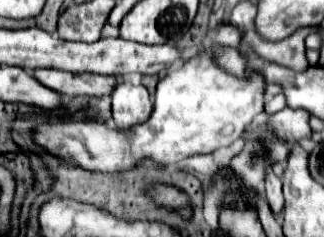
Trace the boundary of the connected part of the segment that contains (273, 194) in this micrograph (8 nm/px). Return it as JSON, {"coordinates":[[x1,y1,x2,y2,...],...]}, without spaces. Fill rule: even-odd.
{"coordinates":[[269,173,265,179,265,197,267,203,275,215,277,221,281,221,281,211,283,211,283,193,281,193,281,181,275,173]]}

